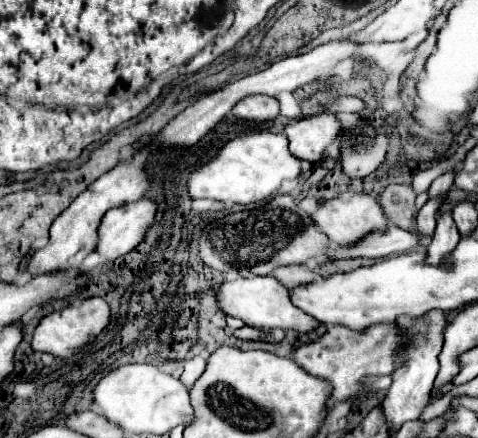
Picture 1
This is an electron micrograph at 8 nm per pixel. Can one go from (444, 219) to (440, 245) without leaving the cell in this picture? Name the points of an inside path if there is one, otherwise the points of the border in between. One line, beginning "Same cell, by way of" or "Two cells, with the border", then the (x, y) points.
Same cell, by way of (442, 232)

